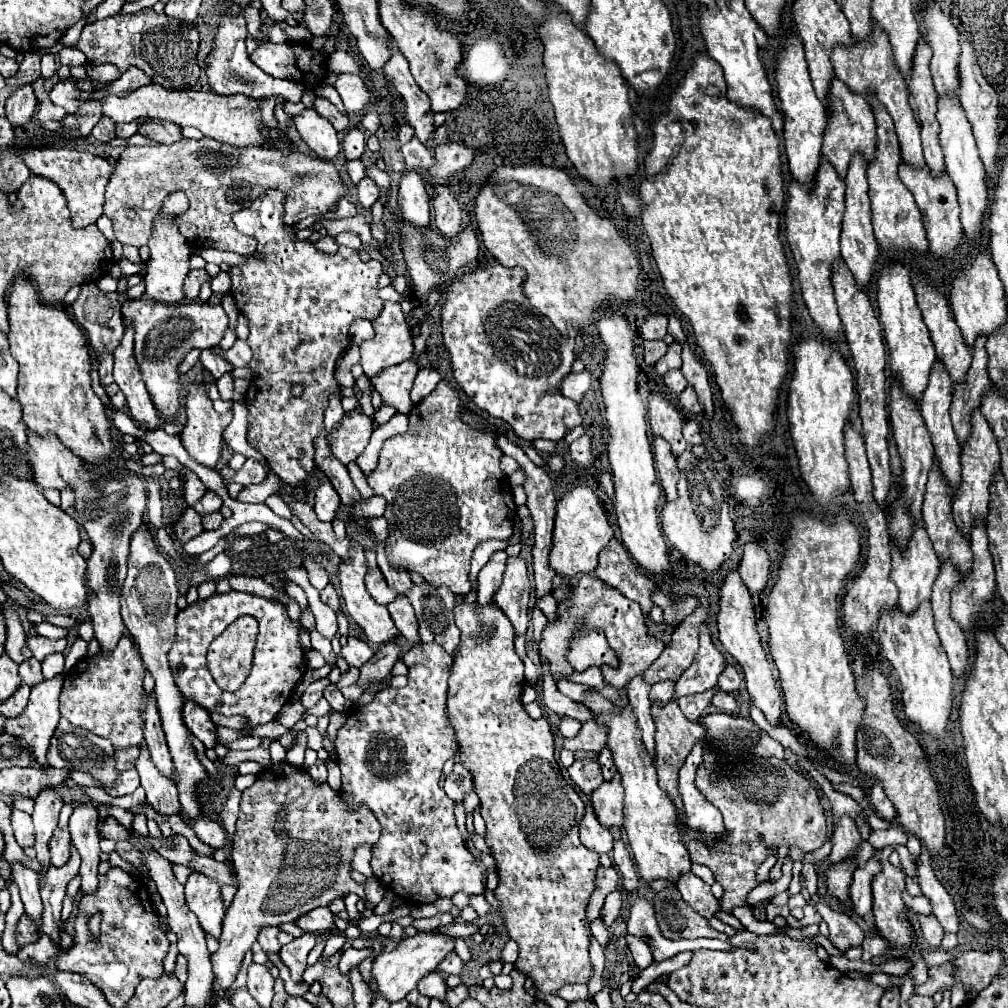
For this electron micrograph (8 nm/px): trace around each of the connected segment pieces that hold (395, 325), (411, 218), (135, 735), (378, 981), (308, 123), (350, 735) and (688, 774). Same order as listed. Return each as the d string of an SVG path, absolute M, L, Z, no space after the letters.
M384 302L384 310L374 320L376 338L360 344L360 364L366 376L374 376L384 368L396 366L412 356L412 334L396 302Z
M406 172L398 186L398 204L400 204L400 220L414 228L430 226L430 202L428 202L426 182L418 172Z
M124 634L110 654L96 654L82 658L72 672L64 678L64 690L60 694L60 714L74 726L80 726L92 734L108 738L116 750L142 744L142 706L148 696L142 688L146 676L142 658L132 644L132 638Z
M418 932L416 936L412 938L404 938L400 942L398 948L394 948L392 952L388 954L382 954L374 960L374 966L372 966L372 980L374 984L378 986L378 990L374 990L374 986L370 986L370 992L372 992L372 1000L376 998L386 998L390 1002L396 1002L396 1000L402 1000L410 990L416 988L418 980L430 972L436 970L436 964L448 954L454 950L454 942L450 936L444 936L444 934L426 934L426 932Z
M304 110L300 116L294 116L294 126L318 158L332 160L340 154L342 148L336 130L316 110Z
M416 644L406 652L403 661L410 668L408 684L404 688L388 686L380 690L370 704L350 708L346 724L338 730L334 746L342 770L340 796L348 804L370 806L382 824L380 840L372 846L372 870L398 898L408 904L426 904L458 892L484 894L484 868L460 838L454 818L454 800L448 798L438 784L444 762L458 752L458 740L446 716L448 678L454 660L440 644Z
M696 746L688 754L684 766L680 768L678 790L682 794L684 808L686 808L686 826L702 830L704 840L714 844L712 838L716 834L724 834L726 830L724 830L724 824L722 824L722 814L694 786L694 772L696 772L700 762L702 762L702 748Z

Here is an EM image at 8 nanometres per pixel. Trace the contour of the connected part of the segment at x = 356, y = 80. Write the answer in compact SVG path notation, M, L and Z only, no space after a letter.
M338 74L338 80L334 82L334 88L338 90L348 114L360 112L370 104L370 90L360 76Z

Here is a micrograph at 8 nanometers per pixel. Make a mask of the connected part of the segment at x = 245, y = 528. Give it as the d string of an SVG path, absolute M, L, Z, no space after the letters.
M248 522L246 524L242 524L234 531L234 536L252 536L254 534L261 534L265 532L269 526L262 522Z

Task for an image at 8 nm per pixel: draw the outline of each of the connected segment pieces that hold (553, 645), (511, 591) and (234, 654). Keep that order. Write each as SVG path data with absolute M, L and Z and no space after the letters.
M582 576L578 580L578 584L574 584L570 588L570 598L566 596L566 600L562 600L558 604L556 618L546 624L546 628L542 630L542 638L540 638L540 656L544 656L548 660L548 668L556 682L560 676L568 678L574 672L574 668L566 660L566 652L568 652L568 644L574 633L582 632L582 630L586 630L586 632L604 630L610 648L616 652L618 668L602 666L604 682L612 688L624 688L634 676L646 672L646 668L664 650L664 644L658 638L648 634L646 616L642 614L640 604L636 604L634 600L628 600L618 590L614 590L612 586L606 586L598 578Z
M508 558L504 580L494 594L496 606L508 616L514 626L516 636L522 636L528 628L528 600L530 600L530 580L526 562L522 558Z
M242 616L232 622L208 648L208 668L222 690L238 690L254 660L256 620Z

